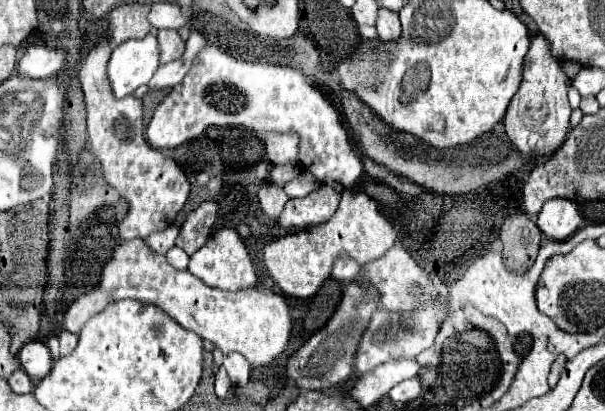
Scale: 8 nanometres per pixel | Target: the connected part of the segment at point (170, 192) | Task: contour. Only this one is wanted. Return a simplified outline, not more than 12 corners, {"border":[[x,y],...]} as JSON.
{"border":[[109,40],[77,78],[91,154],[129,204],[119,234],[173,224],[189,196],[175,160],[143,140],[139,98],[107,90]]}

